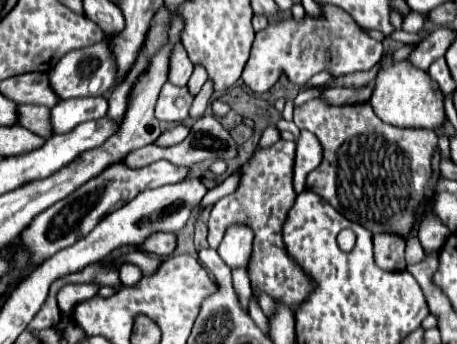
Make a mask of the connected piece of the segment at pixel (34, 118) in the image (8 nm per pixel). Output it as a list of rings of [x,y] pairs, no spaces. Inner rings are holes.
[[[16,106],[16,114],[18,114],[18,120],[16,120],[18,126],[22,126],[42,138],[52,136],[46,106]]]

